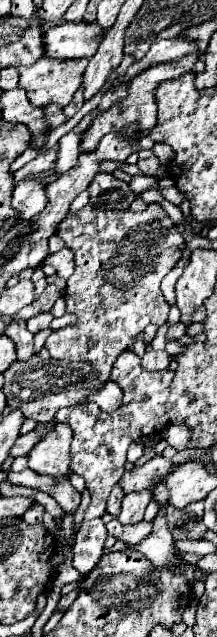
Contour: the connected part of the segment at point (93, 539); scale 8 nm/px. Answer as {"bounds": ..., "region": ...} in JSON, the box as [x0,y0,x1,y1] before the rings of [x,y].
{"bounds":[56,351,174,573],"region":[[[126,351],[124,355],[120,355],[120,359],[116,359],[116,363],[112,367],[110,379],[116,381],[124,391],[122,405],[116,411],[106,413],[106,411],[100,411],[100,407],[95,403],[82,403],[82,405],[60,409],[56,413],[56,421],[68,423],[74,431],[74,439],[70,445],[70,469],[84,477],[86,487],[92,495],[92,503],[86,509],[84,521],[76,535],[76,547],[72,549],[72,553],[74,553],[72,563],[80,573],[92,571],[104,553],[104,541],[106,541],[108,533],[102,523],[102,515],[106,513],[106,499],[108,499],[112,487],[120,481],[120,477],[124,473],[128,445],[132,441],[144,441],[144,439],[160,433],[168,423],[164,403],[168,399],[170,381],[172,381],[174,371],[170,371],[170,369],[146,371],[140,360],[134,351]]]}

